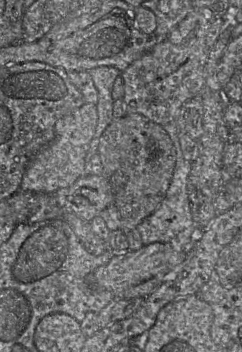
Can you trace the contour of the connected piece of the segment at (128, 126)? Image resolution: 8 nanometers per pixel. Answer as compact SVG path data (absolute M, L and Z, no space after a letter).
M127 115L115 119L105 130L98 155L103 177L112 186L114 205L121 216L130 251L138 251L144 247L139 225L158 208L167 194L176 166L176 149L163 126L141 115Z

